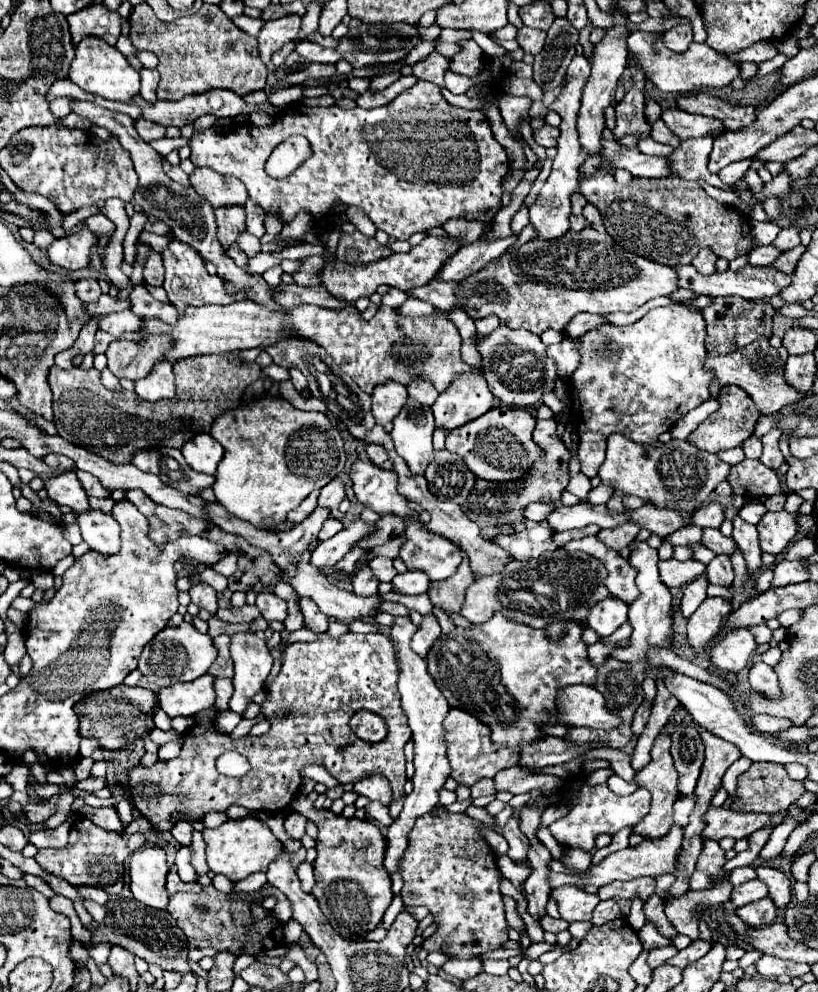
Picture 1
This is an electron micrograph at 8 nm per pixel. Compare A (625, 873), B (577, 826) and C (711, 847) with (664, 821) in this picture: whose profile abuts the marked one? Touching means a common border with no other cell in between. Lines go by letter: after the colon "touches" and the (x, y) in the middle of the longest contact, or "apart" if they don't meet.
A: touches (663, 834)
B: touches (649, 805)
C: apart

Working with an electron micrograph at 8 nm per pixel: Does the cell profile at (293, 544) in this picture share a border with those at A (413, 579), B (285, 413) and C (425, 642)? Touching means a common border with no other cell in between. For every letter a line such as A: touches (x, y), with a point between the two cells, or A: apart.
A: apart
B: touches (241, 519)
C: apart

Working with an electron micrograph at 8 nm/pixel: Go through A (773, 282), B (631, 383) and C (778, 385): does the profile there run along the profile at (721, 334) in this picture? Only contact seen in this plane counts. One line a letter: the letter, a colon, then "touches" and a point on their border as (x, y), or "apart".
A: touches (736, 295)
B: touches (706, 333)
C: touches (747, 344)

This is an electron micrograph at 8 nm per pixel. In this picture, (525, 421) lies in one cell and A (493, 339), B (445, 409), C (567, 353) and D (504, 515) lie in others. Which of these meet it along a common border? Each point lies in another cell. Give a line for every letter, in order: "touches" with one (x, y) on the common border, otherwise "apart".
A: touches (515, 407)
B: touches (470, 420)
C: apart
D: touches (503, 482)

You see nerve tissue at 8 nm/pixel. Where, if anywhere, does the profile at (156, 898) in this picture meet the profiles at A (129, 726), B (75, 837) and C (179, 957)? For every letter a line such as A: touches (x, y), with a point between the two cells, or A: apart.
A: apart
B: touches (134, 852)
C: touches (145, 904)

